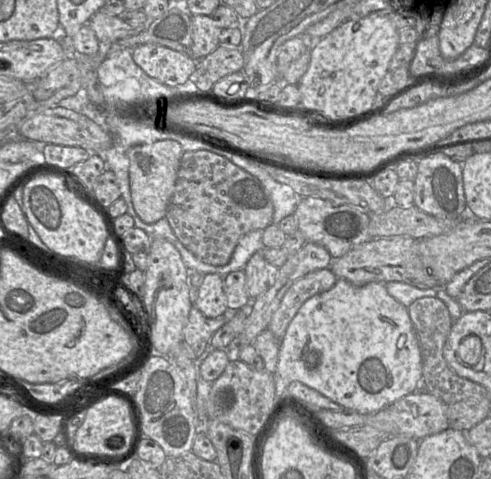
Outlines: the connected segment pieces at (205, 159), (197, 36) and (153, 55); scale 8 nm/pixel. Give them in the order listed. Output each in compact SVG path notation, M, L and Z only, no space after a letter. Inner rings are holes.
M207 150L184 152L166 218L179 241L212 266L226 265L242 236L272 223L273 204L261 182L227 158Z
M206 15L191 16L191 24L193 53L195 58L203 59L219 46L221 29L211 16Z
M153 43L136 46L132 57L148 76L168 86L186 83L197 68L197 62L187 55Z

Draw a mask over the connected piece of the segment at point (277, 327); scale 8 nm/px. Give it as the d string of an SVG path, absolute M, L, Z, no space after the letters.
M330 268L313 271L295 281L282 298L267 329L281 340L289 323L304 302L316 294L328 291L336 281L337 277Z

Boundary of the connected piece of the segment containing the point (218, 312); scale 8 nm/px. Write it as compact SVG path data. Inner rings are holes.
M213 273L204 276L194 306L207 318L229 315L222 276Z

